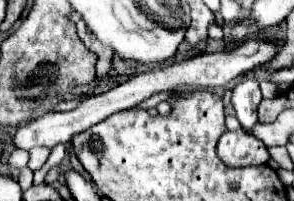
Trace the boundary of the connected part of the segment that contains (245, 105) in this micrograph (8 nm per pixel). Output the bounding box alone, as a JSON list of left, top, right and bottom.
[231,78,263,130]

